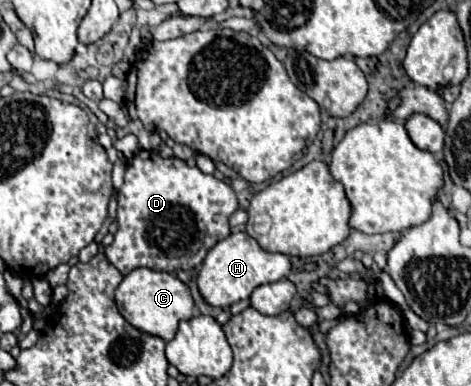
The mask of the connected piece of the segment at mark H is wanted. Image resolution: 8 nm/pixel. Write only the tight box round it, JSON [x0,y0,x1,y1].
[197,230,291,308]

